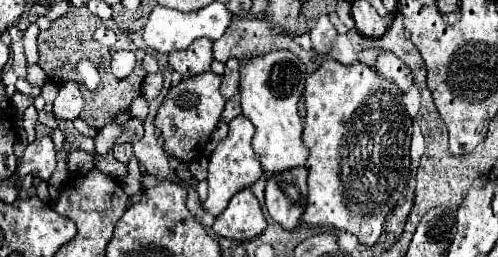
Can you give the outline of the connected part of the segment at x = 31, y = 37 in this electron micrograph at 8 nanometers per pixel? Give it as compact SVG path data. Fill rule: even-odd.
M31 23L27 27L27 31L23 33L23 45L25 45L25 51L27 51L27 59L31 65L37 63L39 55L37 55L37 33L39 33L39 27L35 23Z

